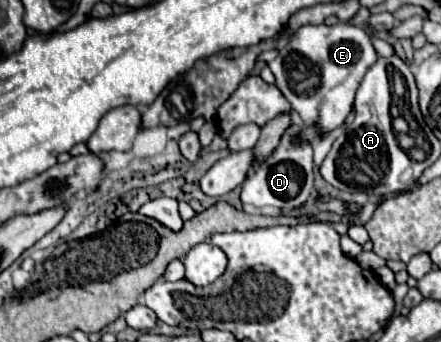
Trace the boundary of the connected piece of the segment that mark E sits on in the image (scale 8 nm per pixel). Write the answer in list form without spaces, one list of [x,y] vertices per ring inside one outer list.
[[[337,23],[333,27],[305,25],[295,31],[291,43],[287,43],[267,65],[275,75],[277,89],[287,97],[301,121],[319,127],[325,137],[341,127],[355,109],[355,91],[359,89],[367,67],[371,67],[377,57],[371,37],[361,27],[347,23]]]

